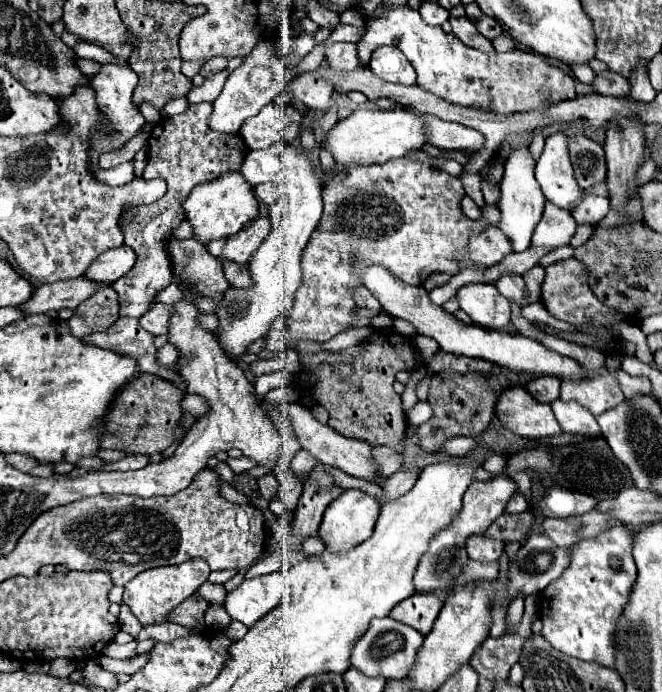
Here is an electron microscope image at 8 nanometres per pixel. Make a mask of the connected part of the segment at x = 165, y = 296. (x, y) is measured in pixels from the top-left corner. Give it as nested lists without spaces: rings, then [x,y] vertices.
[[[173,282],[165,288],[165,290],[161,290],[159,294],[157,294],[157,302],[163,302],[163,304],[175,304],[175,302],[181,302],[181,298],[183,298],[183,294],[181,294],[181,290],[179,290],[179,286],[175,286]]]

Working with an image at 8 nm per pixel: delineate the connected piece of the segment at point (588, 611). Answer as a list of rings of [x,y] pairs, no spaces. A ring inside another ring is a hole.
[[[625,524],[613,526],[597,538],[581,540],[571,548],[569,566],[539,596],[543,636],[553,648],[579,660],[613,666],[615,620],[621,616],[621,608],[629,600],[629,590],[637,578],[631,548],[633,530]]]

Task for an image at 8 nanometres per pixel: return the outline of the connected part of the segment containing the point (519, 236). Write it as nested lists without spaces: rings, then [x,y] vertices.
[[[517,148],[509,154],[507,162],[505,162],[505,174],[503,180],[499,184],[501,188],[501,200],[499,200],[499,210],[501,210],[501,224],[499,228],[503,230],[503,234],[511,240],[513,244],[513,252],[525,252],[531,244],[531,236],[535,226],[541,220],[543,214],[543,204],[545,204],[545,196],[533,176],[533,168],[535,168],[535,160],[531,158],[527,148]]]

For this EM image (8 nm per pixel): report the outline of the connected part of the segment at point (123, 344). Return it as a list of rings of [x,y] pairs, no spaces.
[[[115,322],[109,330],[101,332],[101,334],[89,334],[87,338],[83,338],[83,342],[87,344],[95,344],[99,348],[107,348],[113,350],[121,356],[131,356],[137,360],[139,370],[143,372],[153,372],[169,382],[173,382],[175,386],[181,383],[179,374],[171,374],[169,366],[157,366],[155,362],[155,346],[153,346],[153,336],[139,328],[139,322]]]

